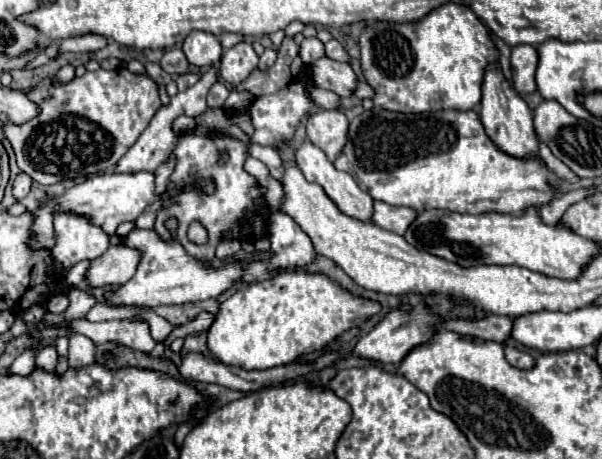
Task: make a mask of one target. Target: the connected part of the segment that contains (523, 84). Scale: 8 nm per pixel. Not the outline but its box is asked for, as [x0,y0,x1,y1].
[512,44,538,96]

